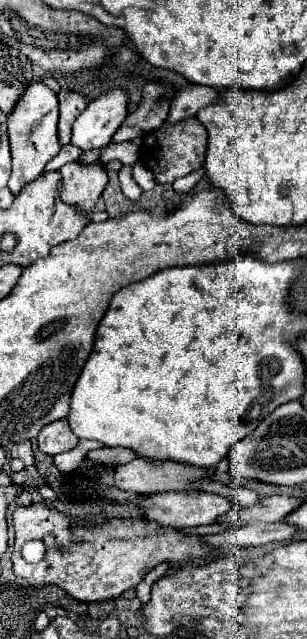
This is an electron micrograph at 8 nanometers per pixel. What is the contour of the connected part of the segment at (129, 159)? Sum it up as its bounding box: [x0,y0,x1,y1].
[102,142,138,166]

